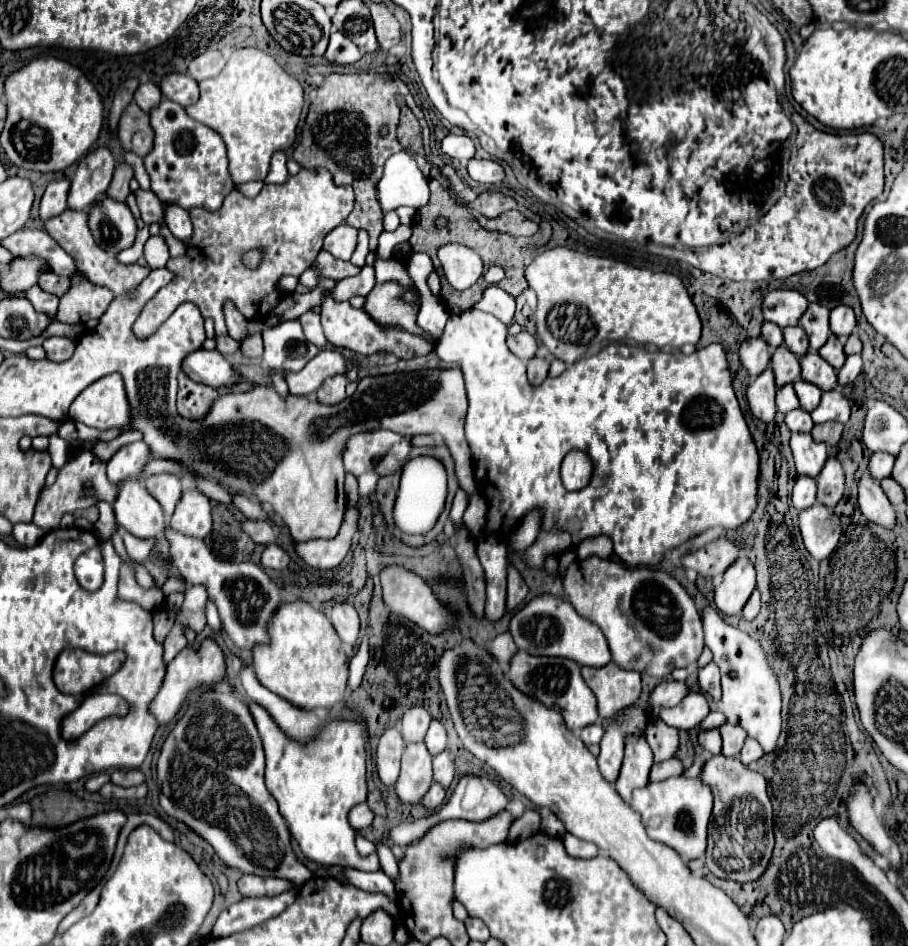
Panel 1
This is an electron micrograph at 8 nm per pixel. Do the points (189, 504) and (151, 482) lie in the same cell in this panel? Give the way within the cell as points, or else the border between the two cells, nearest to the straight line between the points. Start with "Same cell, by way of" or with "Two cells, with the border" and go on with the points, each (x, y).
Two cells, with the border (169, 523), (185, 488)

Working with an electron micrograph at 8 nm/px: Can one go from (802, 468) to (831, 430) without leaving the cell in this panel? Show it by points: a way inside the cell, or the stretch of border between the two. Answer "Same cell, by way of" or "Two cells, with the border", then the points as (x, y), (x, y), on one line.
Two cells, with the border (810, 432), (810, 435), (812, 435), (812, 437), (817, 442), (825, 443), (827, 444), (827, 446), (831, 448)

